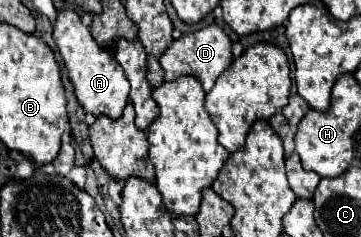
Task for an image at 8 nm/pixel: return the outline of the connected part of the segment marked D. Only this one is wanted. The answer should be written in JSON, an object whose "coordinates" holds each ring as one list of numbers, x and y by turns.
{"coordinates":[[209,24,201,30,183,34,181,38,173,40,171,46,161,56,161,66,165,70,165,80,175,80,185,74,193,74,203,84,205,92,209,92,217,80,217,76,233,62,231,54,231,40,219,24]]}

